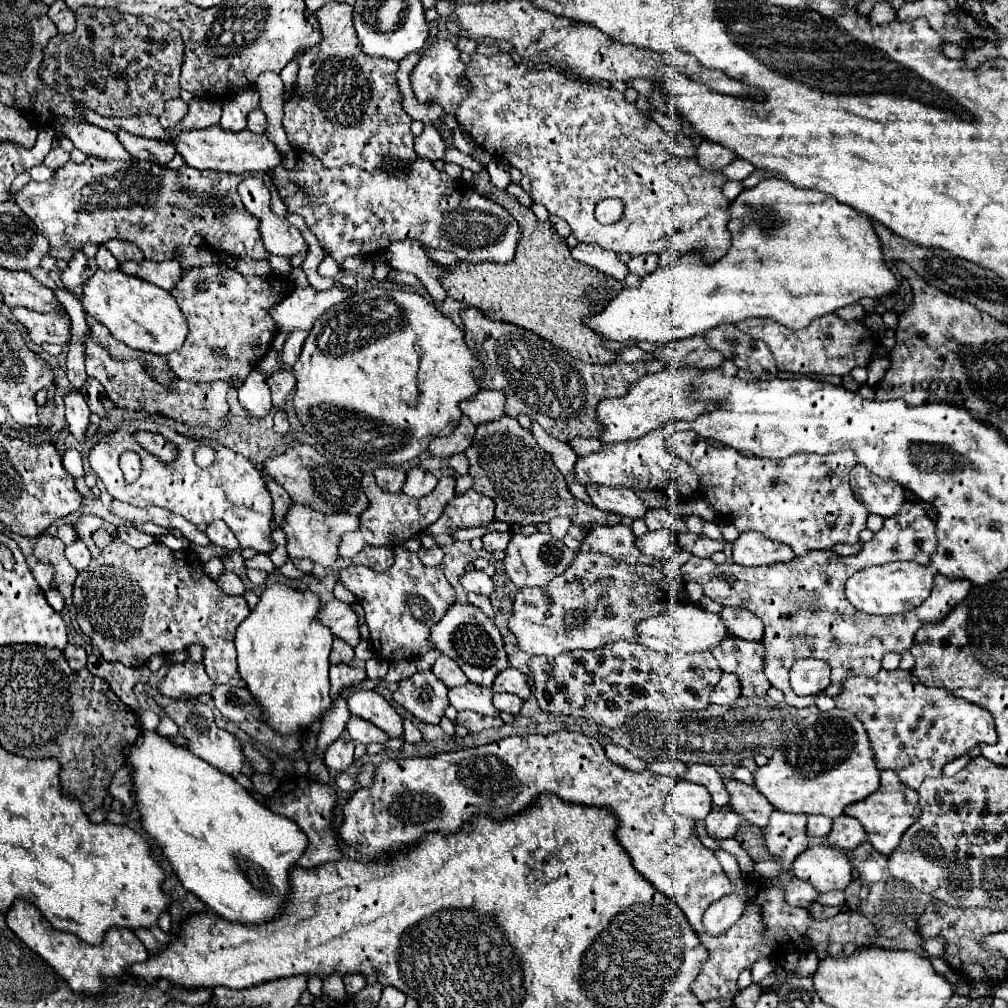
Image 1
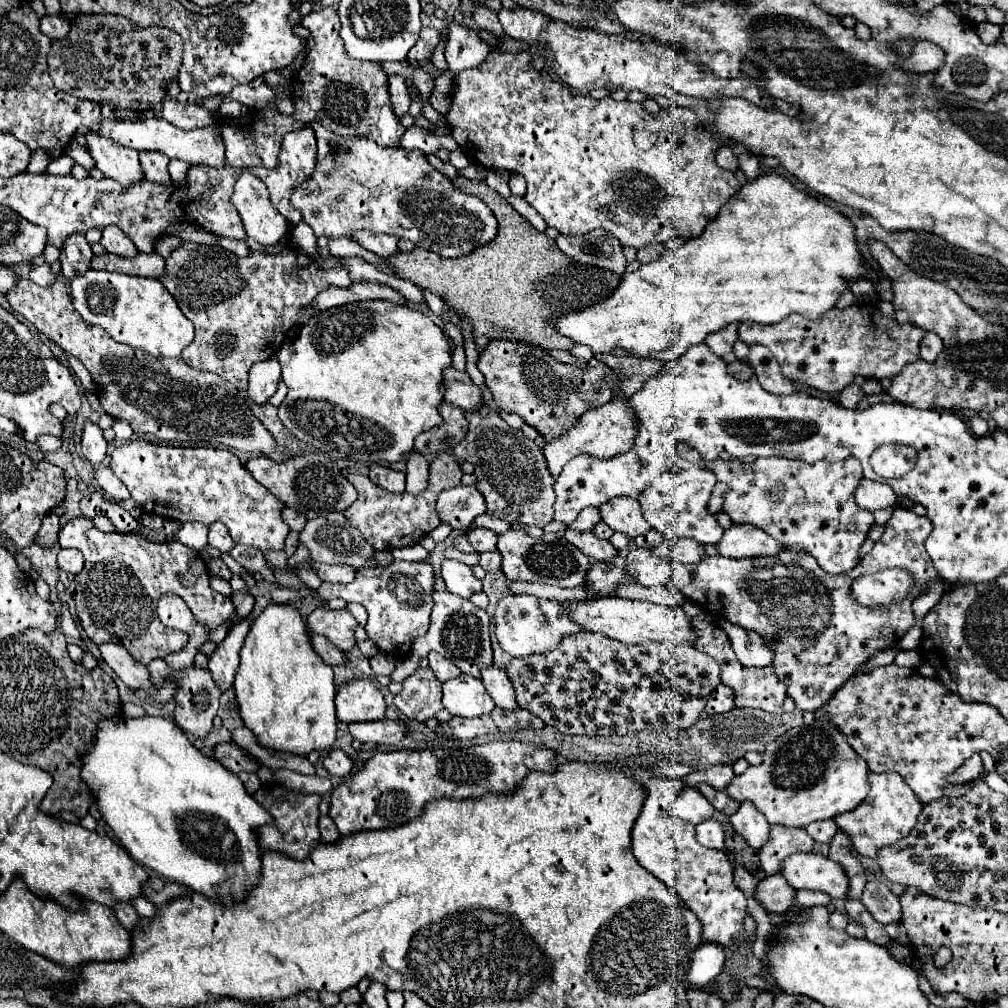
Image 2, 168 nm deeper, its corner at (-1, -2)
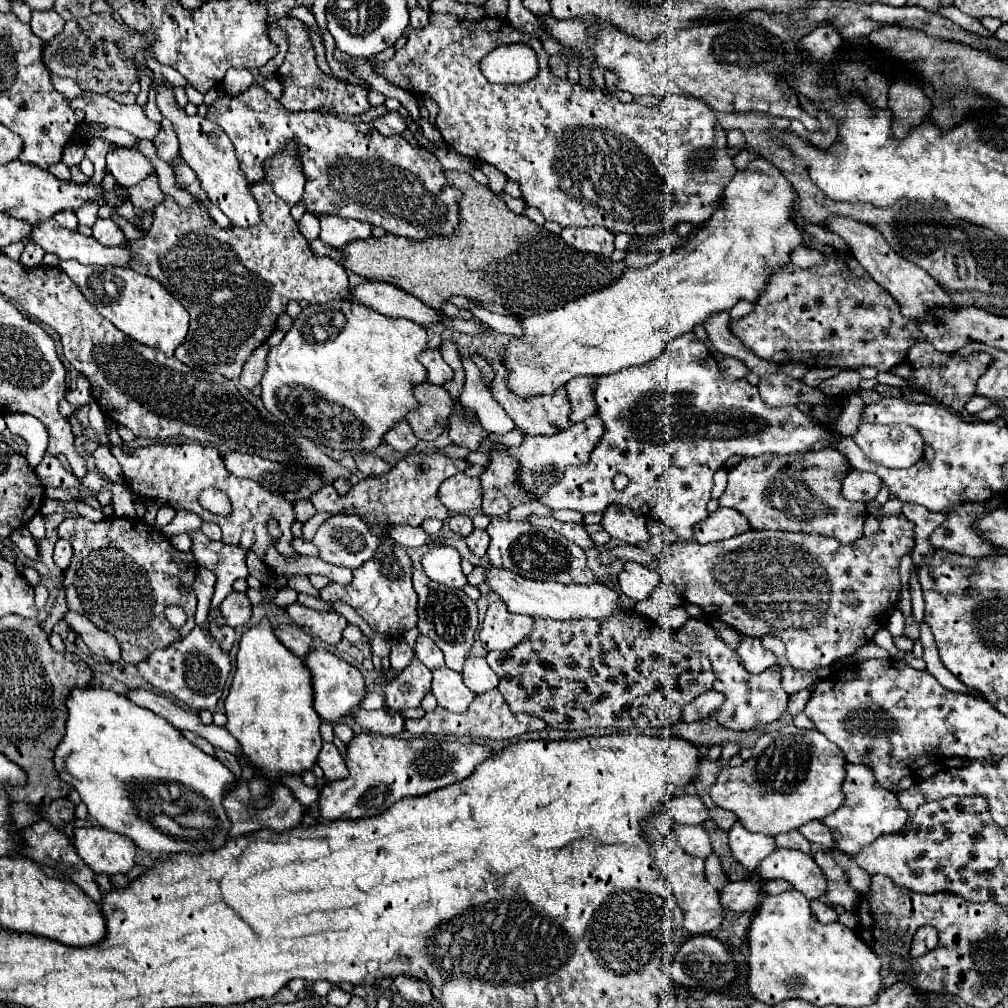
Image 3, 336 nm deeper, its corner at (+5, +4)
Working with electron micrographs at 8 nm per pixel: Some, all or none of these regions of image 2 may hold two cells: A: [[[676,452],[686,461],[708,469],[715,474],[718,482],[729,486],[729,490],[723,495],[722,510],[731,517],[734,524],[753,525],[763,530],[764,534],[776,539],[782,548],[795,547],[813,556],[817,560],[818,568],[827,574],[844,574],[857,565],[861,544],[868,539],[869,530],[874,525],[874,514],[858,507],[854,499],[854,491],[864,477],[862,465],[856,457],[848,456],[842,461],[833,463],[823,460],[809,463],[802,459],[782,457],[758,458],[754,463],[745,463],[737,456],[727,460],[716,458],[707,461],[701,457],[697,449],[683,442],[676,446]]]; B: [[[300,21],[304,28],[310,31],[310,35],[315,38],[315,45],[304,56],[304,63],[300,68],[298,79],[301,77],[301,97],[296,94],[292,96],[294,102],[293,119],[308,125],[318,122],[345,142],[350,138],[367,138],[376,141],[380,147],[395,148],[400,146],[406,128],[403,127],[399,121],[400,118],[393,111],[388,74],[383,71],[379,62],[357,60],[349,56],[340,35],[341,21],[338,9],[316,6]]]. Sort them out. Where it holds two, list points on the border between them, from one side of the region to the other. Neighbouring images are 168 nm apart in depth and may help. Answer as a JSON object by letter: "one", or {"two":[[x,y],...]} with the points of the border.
{"A":"one","B":"one"}

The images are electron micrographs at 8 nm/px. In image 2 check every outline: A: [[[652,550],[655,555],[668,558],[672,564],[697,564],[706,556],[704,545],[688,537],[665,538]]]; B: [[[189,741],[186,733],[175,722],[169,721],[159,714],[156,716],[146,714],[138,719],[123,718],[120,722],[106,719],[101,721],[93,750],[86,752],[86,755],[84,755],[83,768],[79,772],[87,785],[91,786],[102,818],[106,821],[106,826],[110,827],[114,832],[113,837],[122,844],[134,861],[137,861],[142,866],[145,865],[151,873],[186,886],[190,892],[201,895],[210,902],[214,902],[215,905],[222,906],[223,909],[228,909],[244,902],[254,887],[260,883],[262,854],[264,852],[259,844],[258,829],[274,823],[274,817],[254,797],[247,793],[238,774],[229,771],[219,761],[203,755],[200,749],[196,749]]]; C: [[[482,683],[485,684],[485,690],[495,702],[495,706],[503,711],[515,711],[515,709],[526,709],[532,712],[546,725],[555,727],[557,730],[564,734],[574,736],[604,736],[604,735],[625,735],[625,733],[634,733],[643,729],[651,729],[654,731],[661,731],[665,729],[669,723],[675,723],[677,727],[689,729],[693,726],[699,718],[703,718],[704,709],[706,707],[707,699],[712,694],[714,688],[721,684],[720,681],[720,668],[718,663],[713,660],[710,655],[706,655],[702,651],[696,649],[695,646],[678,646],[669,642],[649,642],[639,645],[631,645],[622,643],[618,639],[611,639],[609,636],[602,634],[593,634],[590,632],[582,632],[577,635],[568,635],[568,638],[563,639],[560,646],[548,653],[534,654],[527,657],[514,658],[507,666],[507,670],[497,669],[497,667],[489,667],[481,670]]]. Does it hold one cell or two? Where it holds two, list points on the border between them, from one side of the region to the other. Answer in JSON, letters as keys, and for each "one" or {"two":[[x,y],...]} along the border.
{"A":"one","B":"one","C":{"two":[[506,670],[506,674],[514,689],[516,703],[519,706]]}}

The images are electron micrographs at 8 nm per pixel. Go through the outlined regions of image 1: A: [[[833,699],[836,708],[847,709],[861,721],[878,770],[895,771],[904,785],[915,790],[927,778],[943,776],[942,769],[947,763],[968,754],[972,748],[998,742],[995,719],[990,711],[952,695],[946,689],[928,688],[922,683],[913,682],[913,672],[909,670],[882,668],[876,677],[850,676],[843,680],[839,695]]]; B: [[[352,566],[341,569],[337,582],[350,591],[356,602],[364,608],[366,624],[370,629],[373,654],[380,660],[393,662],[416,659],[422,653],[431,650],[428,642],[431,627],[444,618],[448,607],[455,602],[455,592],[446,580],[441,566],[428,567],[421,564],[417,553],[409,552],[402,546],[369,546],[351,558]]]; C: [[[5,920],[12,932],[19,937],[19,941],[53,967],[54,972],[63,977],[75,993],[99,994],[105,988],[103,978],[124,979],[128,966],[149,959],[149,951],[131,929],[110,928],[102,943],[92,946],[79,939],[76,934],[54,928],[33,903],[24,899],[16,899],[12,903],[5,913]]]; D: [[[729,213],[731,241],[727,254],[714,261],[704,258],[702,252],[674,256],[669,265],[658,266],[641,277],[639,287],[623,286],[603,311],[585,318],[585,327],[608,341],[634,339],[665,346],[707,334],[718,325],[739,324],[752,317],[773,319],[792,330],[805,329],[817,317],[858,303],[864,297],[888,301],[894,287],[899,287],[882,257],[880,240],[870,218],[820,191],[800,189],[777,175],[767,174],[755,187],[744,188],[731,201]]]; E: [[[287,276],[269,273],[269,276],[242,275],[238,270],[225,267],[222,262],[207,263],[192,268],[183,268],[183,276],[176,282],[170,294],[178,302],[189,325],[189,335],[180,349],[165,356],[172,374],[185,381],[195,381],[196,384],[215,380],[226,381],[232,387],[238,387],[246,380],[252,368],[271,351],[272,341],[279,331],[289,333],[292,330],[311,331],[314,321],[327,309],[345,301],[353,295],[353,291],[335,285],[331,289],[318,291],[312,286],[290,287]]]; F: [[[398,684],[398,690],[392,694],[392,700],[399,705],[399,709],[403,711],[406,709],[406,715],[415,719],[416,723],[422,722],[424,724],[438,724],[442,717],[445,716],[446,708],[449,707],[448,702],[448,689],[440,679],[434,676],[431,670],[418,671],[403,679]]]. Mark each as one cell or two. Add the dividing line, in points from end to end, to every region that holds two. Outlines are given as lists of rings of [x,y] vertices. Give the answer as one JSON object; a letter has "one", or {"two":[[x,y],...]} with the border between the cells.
{"A":"one","B":{"two":[[393,548],[391,564],[383,571],[374,570],[363,564],[352,564]]},"C":"one","D":"one","E":{"two":[[293,289],[287,296],[269,309],[269,315],[279,330]]},"F":"one"}

